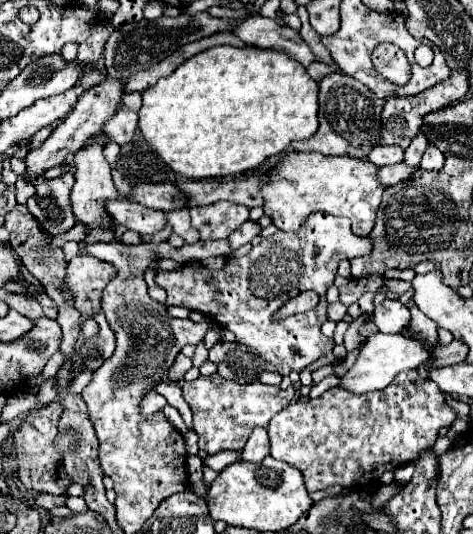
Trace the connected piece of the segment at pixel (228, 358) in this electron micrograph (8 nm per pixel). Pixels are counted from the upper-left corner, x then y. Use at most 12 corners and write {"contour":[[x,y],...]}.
{"contour":[[219,342],[209,350],[217,374],[251,384],[265,372],[255,348]]}

